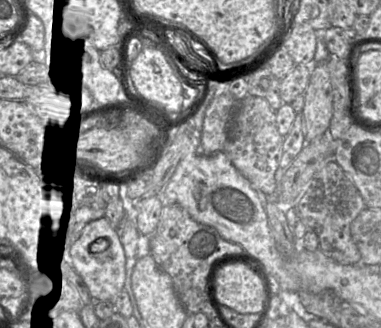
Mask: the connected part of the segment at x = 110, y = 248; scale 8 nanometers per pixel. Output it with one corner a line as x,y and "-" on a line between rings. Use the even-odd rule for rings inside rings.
105,218
83,225
75,247
75,269
93,301
115,298
124,288
126,257
115,228

